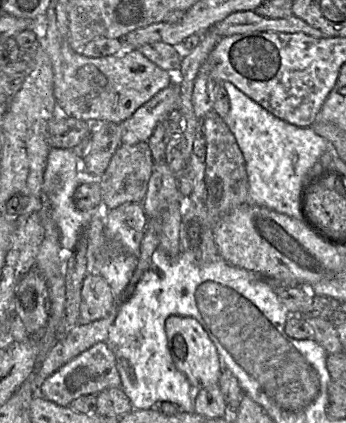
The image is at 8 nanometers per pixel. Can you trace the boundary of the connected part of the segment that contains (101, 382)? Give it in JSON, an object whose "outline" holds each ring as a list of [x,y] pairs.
{"outline":[[[100,342],[83,351],[48,377],[40,387],[39,395],[59,406],[68,407],[78,397],[97,395],[106,389],[120,387],[121,378],[115,355],[106,342]]]}

